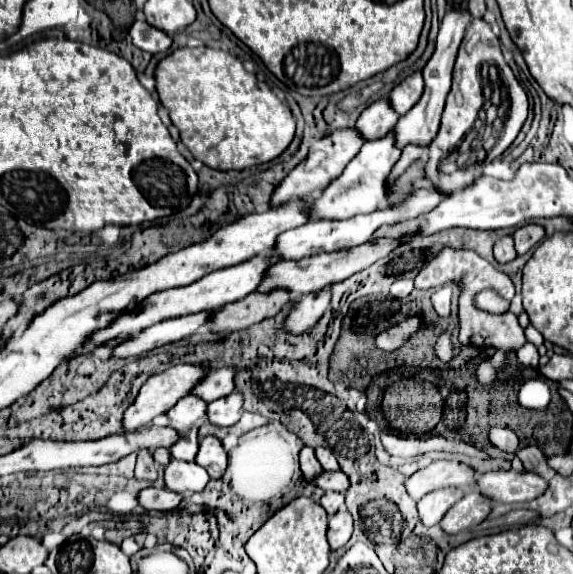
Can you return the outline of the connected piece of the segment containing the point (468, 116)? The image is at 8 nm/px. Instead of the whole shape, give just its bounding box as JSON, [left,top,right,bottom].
[426,19,528,193]

